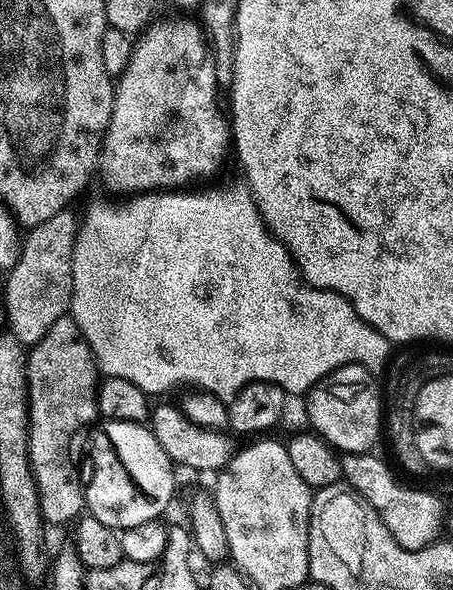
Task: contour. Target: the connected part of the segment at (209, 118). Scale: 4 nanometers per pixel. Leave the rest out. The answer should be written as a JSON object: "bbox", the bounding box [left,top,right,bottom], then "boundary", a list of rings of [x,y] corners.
{"bbox":[103,22,231,194],"boundary":[[[177,22],[175,24],[154,23],[134,43],[131,62],[127,64],[127,70],[119,77],[116,77],[113,90],[113,113],[109,119],[109,128],[105,132],[103,145],[103,172],[105,168],[105,180],[114,188],[117,194],[136,194],[138,192],[149,192],[152,190],[171,190],[176,186],[185,186],[188,180],[211,173],[219,167],[225,158],[227,150],[231,146],[231,124],[226,113],[216,104],[217,83],[219,77],[217,67],[213,65],[213,57],[209,51],[208,43],[203,39],[203,29],[200,23]]]}

